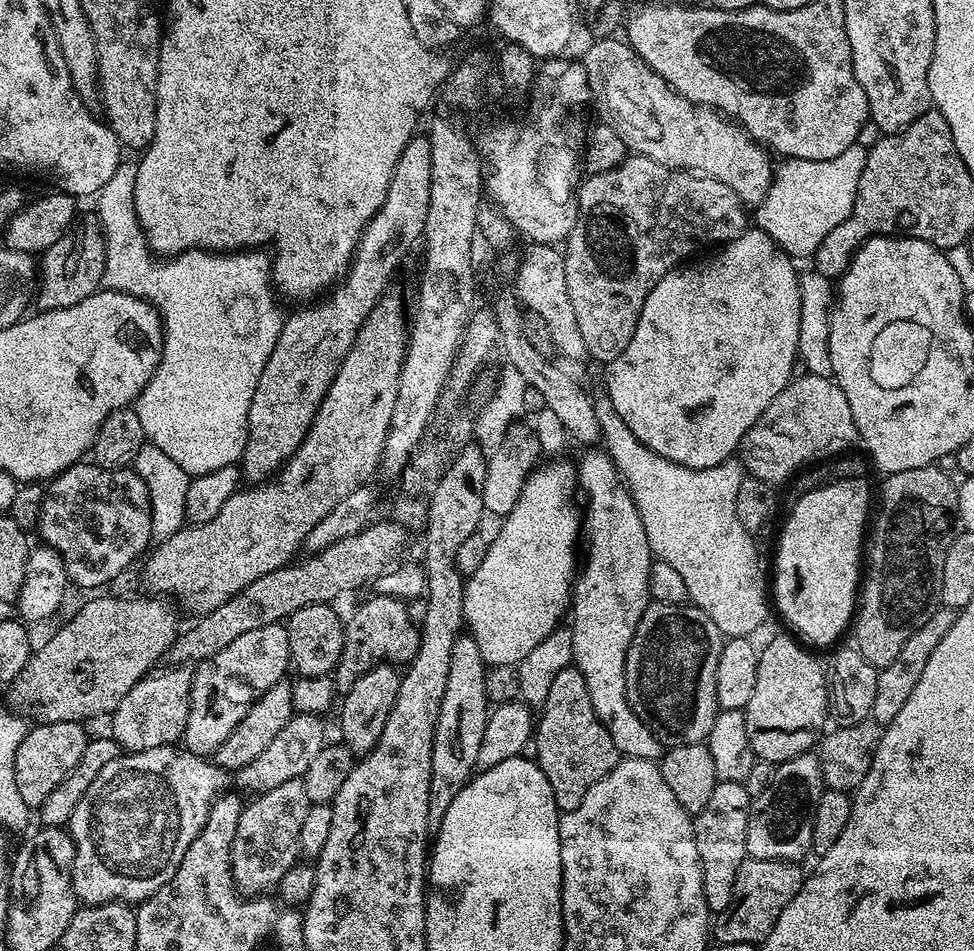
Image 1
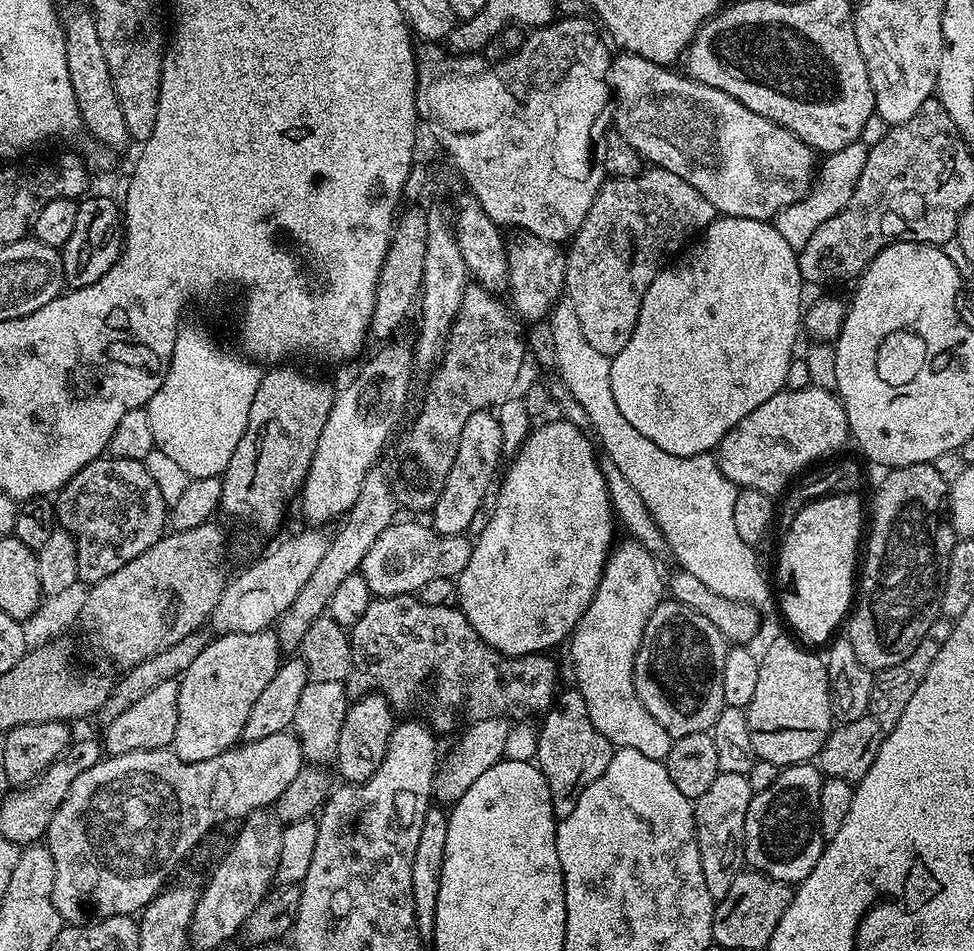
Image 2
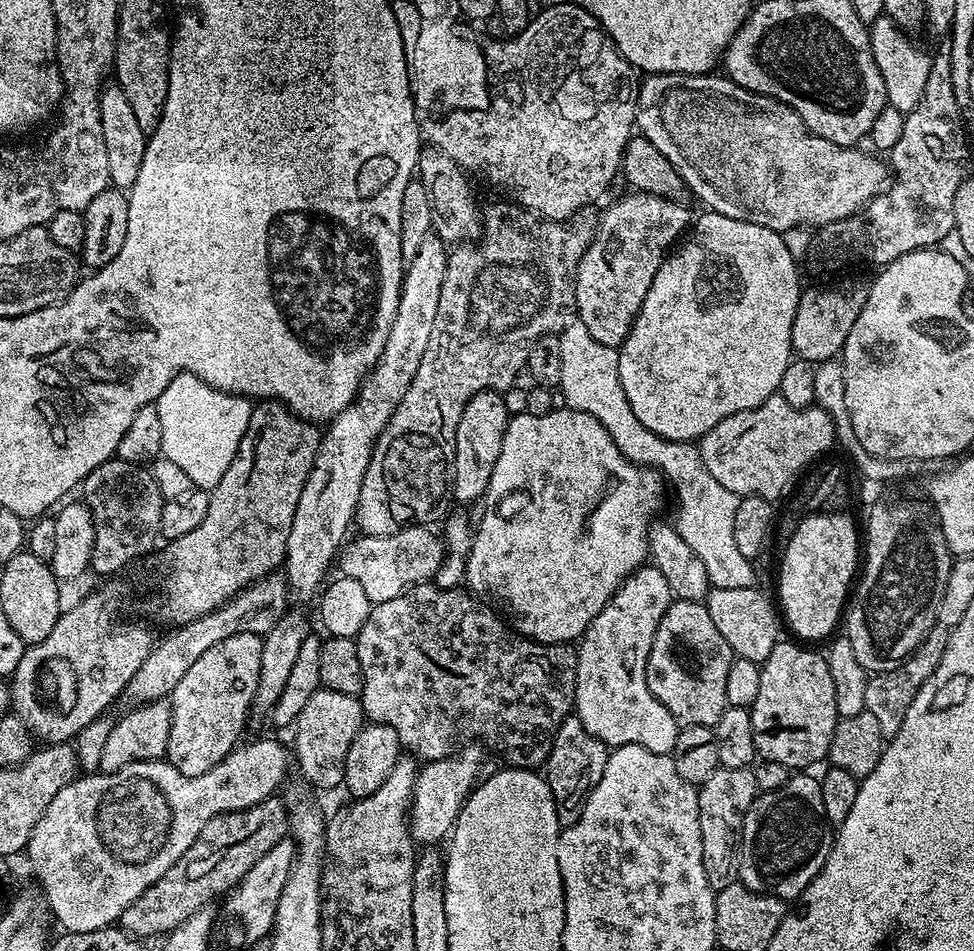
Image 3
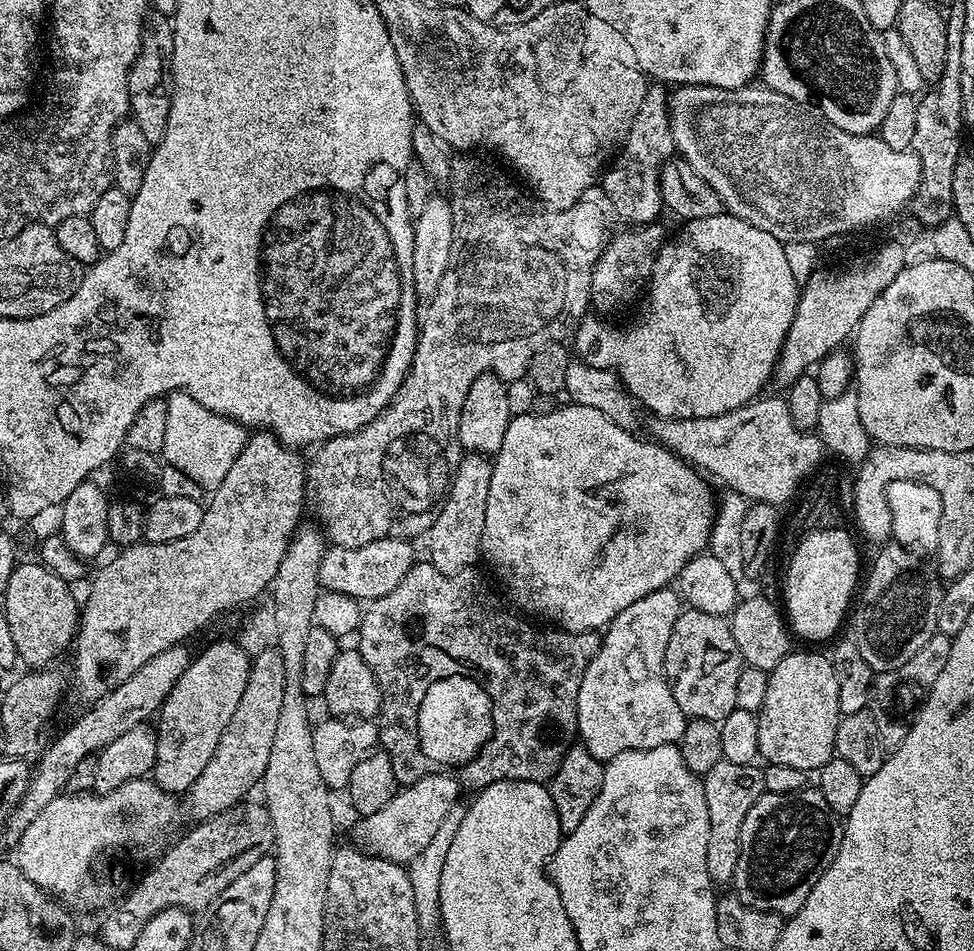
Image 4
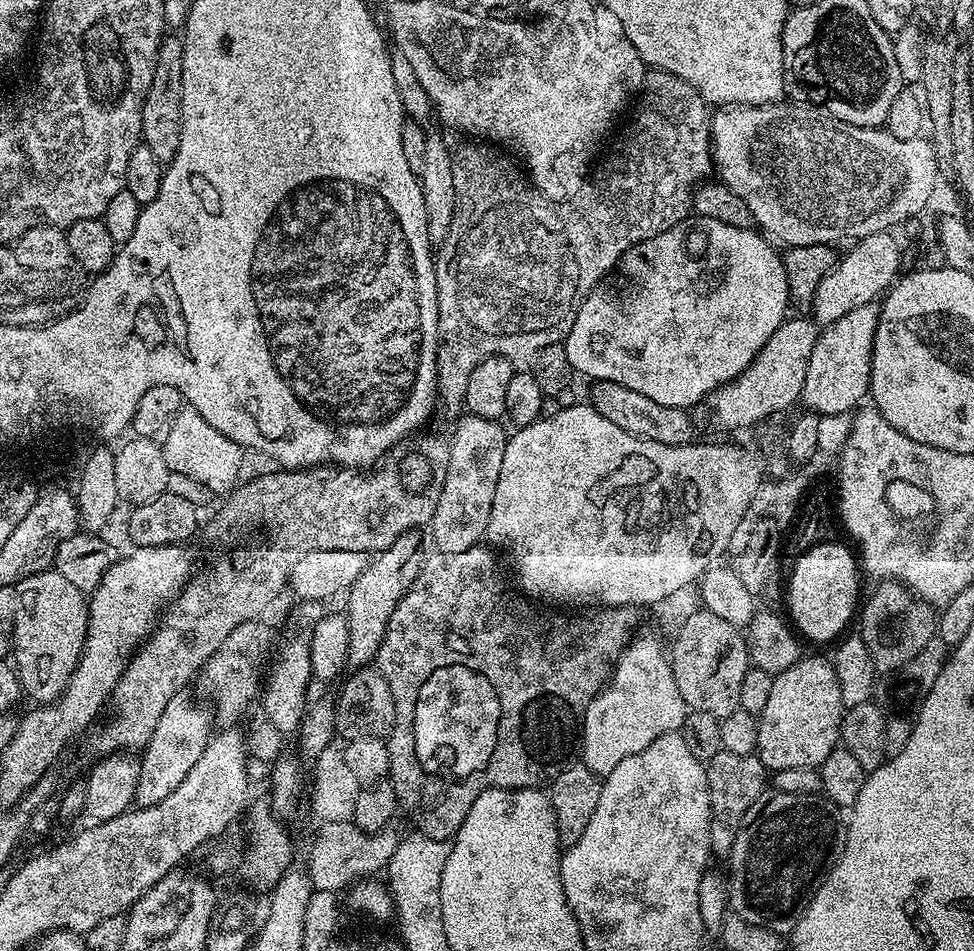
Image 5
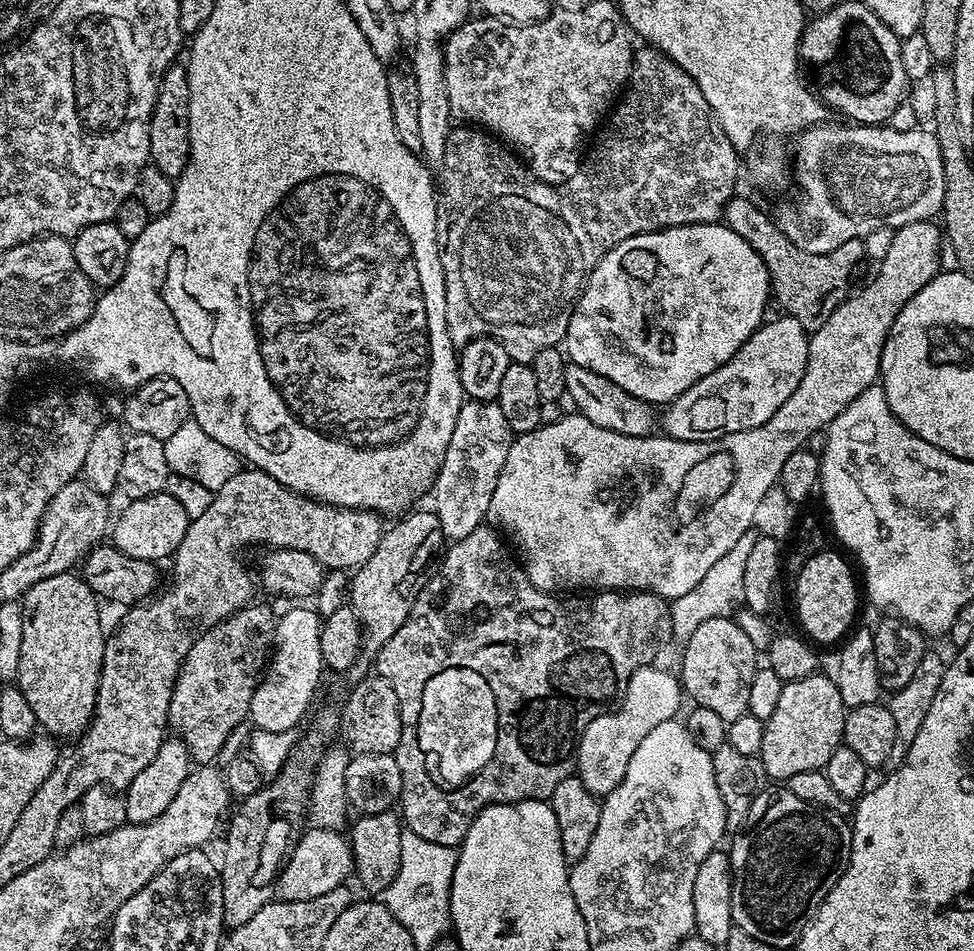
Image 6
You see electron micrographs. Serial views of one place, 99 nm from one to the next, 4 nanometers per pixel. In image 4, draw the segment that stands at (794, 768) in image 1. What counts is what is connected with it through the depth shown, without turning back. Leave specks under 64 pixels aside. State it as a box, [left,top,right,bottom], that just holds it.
[731,786,844,917]

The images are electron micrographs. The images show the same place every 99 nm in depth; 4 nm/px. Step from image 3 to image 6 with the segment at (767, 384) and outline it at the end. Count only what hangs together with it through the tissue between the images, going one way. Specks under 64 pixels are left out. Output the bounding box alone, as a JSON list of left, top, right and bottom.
[562,222,772,406]

